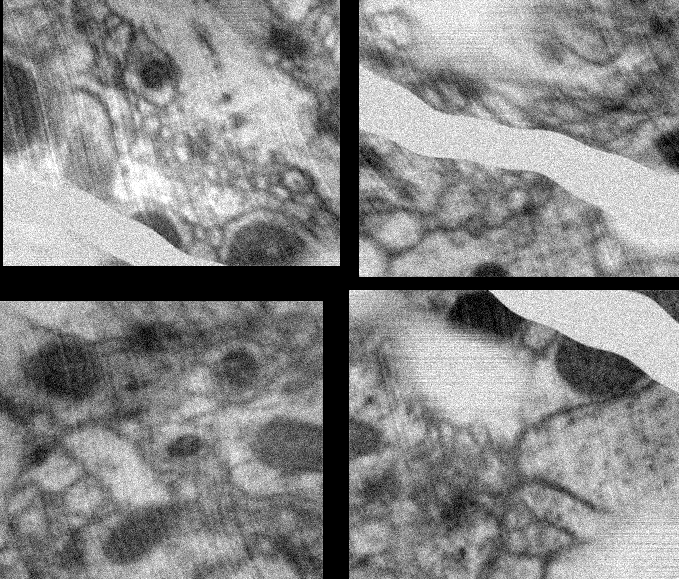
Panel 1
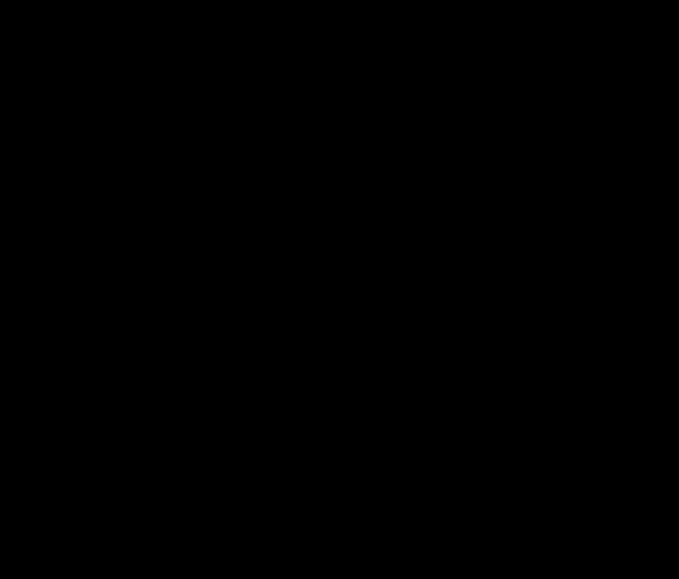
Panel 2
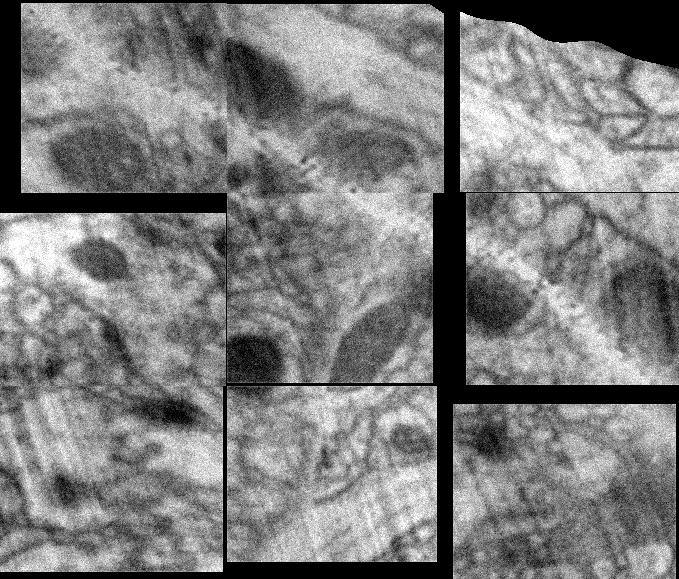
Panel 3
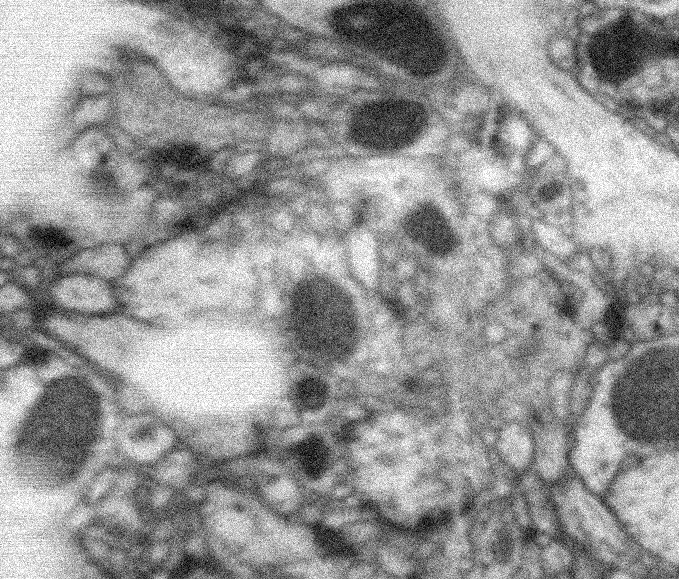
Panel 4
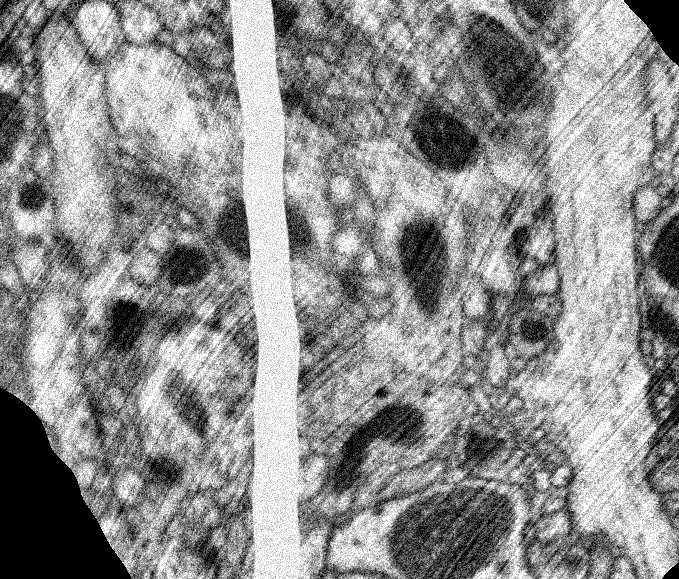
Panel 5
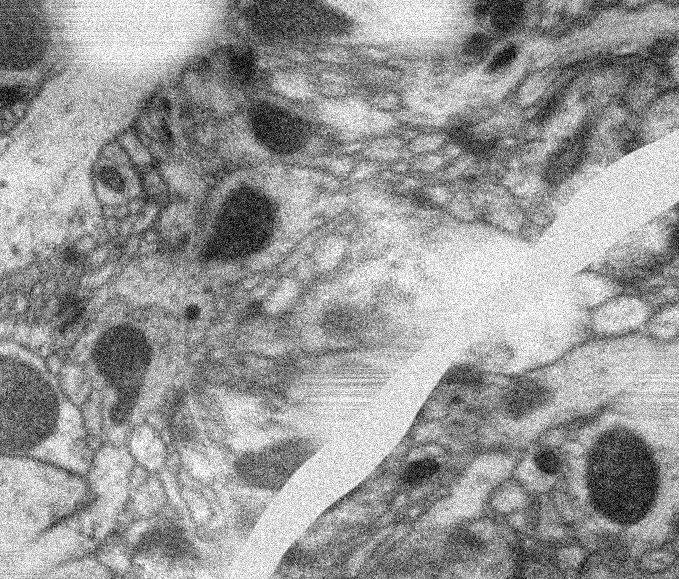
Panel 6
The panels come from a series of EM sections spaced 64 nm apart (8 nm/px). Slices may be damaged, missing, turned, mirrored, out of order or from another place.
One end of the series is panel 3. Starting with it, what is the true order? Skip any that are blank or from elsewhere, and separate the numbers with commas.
3, 1, 6, 5, 4

